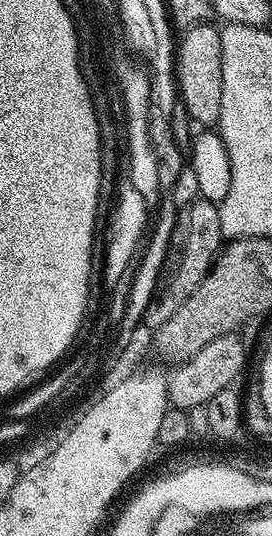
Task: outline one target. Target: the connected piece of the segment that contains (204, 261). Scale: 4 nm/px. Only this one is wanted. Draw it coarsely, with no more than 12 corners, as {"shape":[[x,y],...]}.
{"shape":[[206,200],[183,210],[166,263],[163,296],[144,315],[167,321],[212,268],[223,246],[220,211]]}

